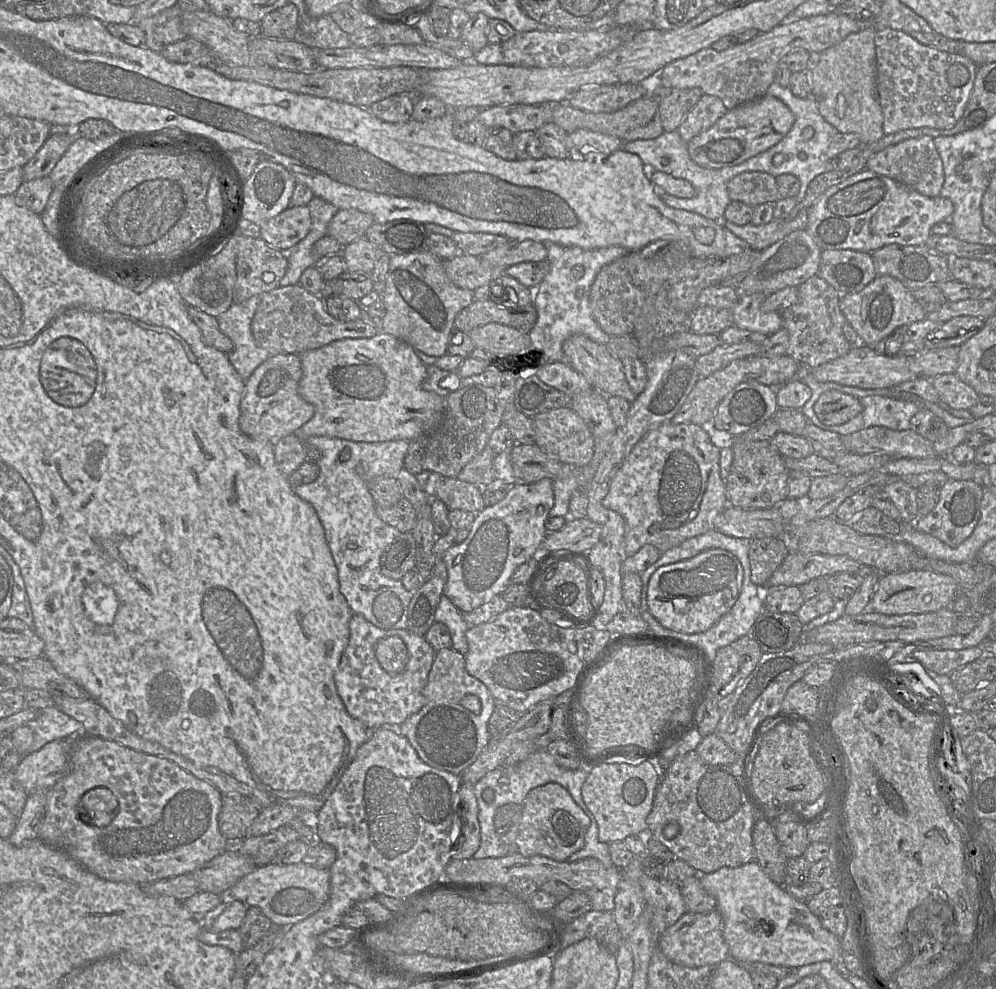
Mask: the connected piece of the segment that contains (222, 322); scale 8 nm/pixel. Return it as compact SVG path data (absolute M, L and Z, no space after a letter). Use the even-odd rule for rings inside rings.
M255 295L241 303L233 303L217 317L220 331L233 343L233 350L227 353L229 361L247 380L254 370L270 357L267 350L255 343L251 323L261 295Z

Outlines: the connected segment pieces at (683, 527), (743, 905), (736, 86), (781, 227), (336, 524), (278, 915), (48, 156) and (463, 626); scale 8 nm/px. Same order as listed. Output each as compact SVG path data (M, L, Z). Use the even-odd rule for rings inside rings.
M670 421L648 431L614 474L609 491L602 500L604 507L619 513L625 520L623 555L632 555L647 544L665 553L690 538L712 530L714 518L728 505L719 461L720 449L712 444L709 435L699 425Z
M756 861L739 867L722 867L715 872L699 875L702 887L716 901L729 957L735 962L761 962L788 968L800 968L823 961L840 963L840 939L823 928L820 918L811 913L805 902L794 899L783 886L774 883Z
M834 9L823 15L811 16L796 21L784 21L768 32L759 33L746 43L737 43L723 51L705 48L695 54L669 63L662 69L661 84L665 89L665 95L673 89L699 88L704 94L719 97L729 111L766 94L767 89L774 82L778 63L793 50L804 49L817 56L845 39L848 35L874 27L874 22L856 21L846 15L838 14Z
M804 209L791 221L779 223L772 220L763 225L737 225L723 220L722 224L735 236L746 241L750 248L762 252L774 243L797 230L805 230L808 221L808 209Z
M312 436L304 441L306 445L311 445L317 448L321 452L321 456L316 462L319 466L320 472L317 479L309 484L299 485L296 487L292 487L295 494L301 499L309 502L315 509L320 522L324 528L325 538L331 554L333 556L333 560L335 562L337 568L337 575L339 581L339 588L343 596L345 597L348 606L354 614L361 614L364 618L381 629L390 630L390 629L407 629L407 611L410 600L412 598L412 593L404 588L402 582L400 580L394 580L386 577L382 574L380 570L380 557L385 550L385 548L399 535L399 531L393 526L385 523L376 513L376 504L372 495L368 489L368 482L377 476L391 477L397 478L399 471L403 468L404 458L407 454L409 444L411 441L407 440L389 440L383 442L354 442L346 439L336 438L336 437L328 437L328 436Z
M270 862L256 867L229 888L227 898L258 907L272 924L291 927L319 911L330 894L330 869L317 869L304 862L279 865Z
M52 134L38 152L23 167L23 181L49 176L75 137Z
M445 595L440 598L435 612L435 620L446 625L452 639L452 649L465 657L468 652L465 634L470 625L465 621L463 613Z

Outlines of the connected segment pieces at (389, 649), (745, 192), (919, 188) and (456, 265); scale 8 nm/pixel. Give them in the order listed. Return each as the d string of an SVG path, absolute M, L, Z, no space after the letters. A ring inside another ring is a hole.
M398 636L380 639L375 647L375 656L383 670L390 675L400 674L409 658L406 644Z
M747 171L733 177L727 184L731 201L756 207L780 199L776 178L760 171Z
M928 135L909 138L878 151L867 160L866 167L928 197L940 195L945 179L942 160Z
M466 254L444 261L444 268L454 285L471 291L490 283L506 271L503 267L493 267L481 257Z

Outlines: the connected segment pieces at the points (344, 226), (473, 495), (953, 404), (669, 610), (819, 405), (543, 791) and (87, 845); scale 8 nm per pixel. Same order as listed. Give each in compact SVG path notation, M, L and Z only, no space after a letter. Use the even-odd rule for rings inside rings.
M341 209L337 211L330 221L326 235L335 238L338 242L345 246L358 238L364 237L366 230L373 223L374 219L371 214L364 213L356 209Z
M457 477L444 478L435 498L443 501L449 510L458 509L477 514L485 508L482 488Z
M955 373L942 374L931 381L939 394L940 401L952 409L970 410L980 399L980 395L960 380Z
M718 548L661 566L648 583L649 612L667 629L685 634L705 632L731 610L740 594L743 577L739 560L731 552Z
M827 390L813 407L819 420L826 425L840 425L848 422L862 411L858 398L837 390Z
M557 783L533 788L522 803L521 822L516 838L518 853L523 856L544 856L555 861L566 861L584 845L589 818L574 802L570 793Z
M84 735L70 749L66 774L47 791L46 811L38 837L46 845L61 850L98 877L112 882L138 885L192 873L229 848L219 828L223 794L177 764L125 747L101 737ZM97 787L109 789L117 798L118 813L106 826L96 827L79 819L78 806L84 794Z

